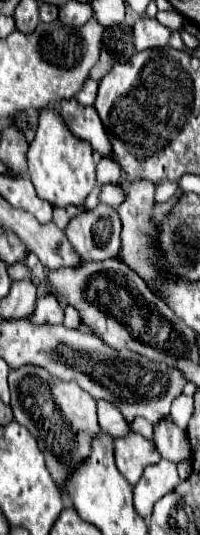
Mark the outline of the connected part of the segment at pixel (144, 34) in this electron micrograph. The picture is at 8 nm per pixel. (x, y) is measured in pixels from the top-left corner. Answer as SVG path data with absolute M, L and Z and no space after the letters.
M144 17L132 29L134 29L134 45L136 45L138 51L160 49L160 47L170 45L172 31L168 27L164 27L164 25L160 25L156 19Z

